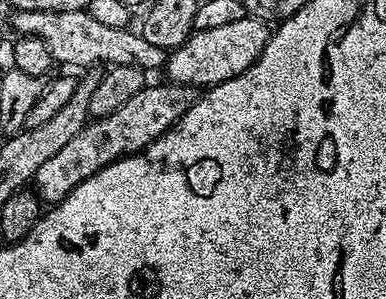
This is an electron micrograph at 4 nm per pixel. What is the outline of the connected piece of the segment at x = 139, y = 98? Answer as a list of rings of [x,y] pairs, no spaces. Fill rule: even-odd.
[[[162,82],[148,83],[129,102],[121,102],[113,114],[105,114],[92,119],[87,127],[72,138],[53,158],[47,159],[37,170],[33,181],[33,191],[44,205],[54,206],[62,202],[69,193],[85,178],[97,174],[105,166],[126,156],[145,150],[161,134],[165,134],[179,121],[181,116],[194,106],[197,99],[196,89],[191,86]]]

